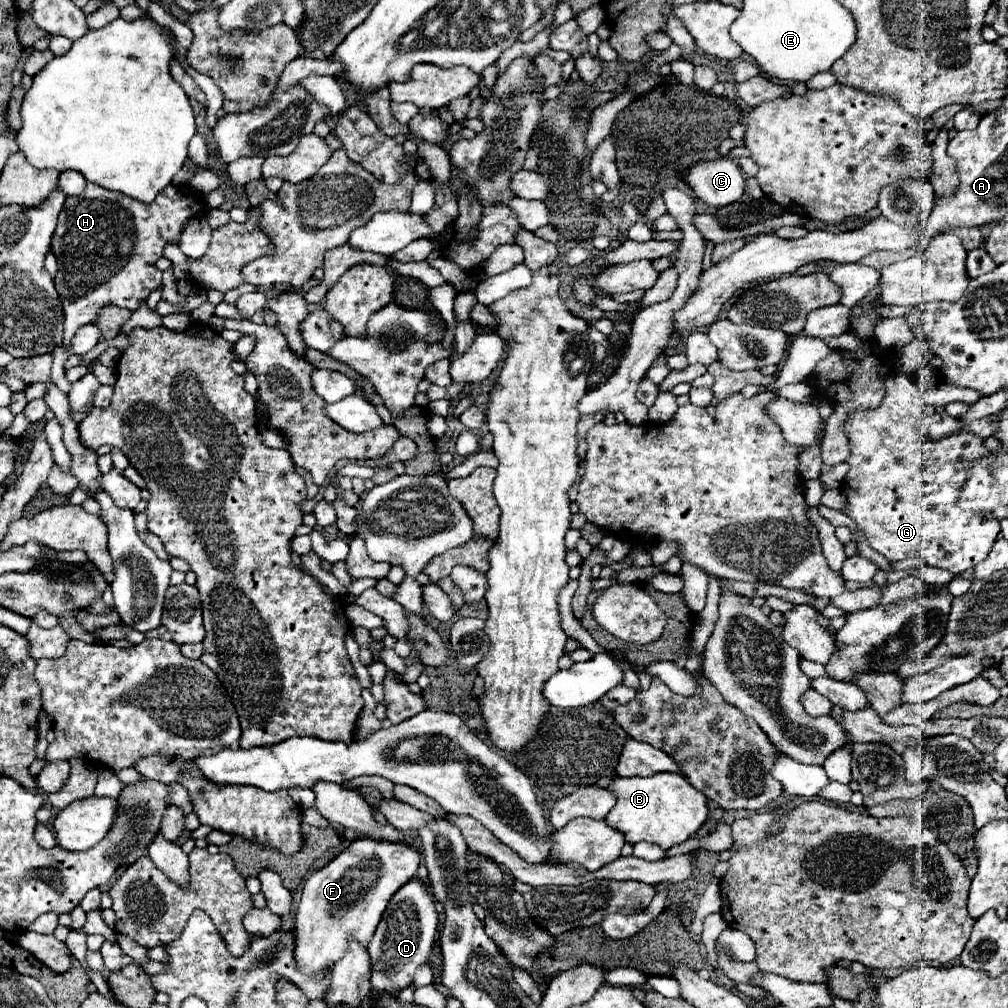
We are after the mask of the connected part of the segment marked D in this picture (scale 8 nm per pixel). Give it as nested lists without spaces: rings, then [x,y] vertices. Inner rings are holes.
[[[414,877],[394,893],[374,933],[374,939],[368,945],[372,961],[370,985],[378,991],[388,993],[398,993],[404,987],[412,985],[416,971],[430,959],[436,931],[438,931],[438,913],[434,909],[434,897],[430,895],[428,885],[422,879]]]

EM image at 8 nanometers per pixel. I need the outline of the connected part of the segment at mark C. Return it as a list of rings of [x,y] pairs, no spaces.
[[[728,157],[698,163],[686,169],[682,177],[694,189],[696,197],[712,207],[730,205],[738,201],[746,191],[742,169]]]

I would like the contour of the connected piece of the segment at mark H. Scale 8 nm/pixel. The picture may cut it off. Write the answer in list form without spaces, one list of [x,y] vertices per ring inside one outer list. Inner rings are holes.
[[[88,183],[80,197],[68,197],[52,237],[52,251],[58,259],[54,283],[64,307],[64,339],[60,347],[70,349],[78,329],[94,323],[102,307],[116,305],[134,311],[152,289],[160,287],[162,271],[154,263],[162,257],[164,243],[178,241],[182,227],[204,211],[204,197],[176,185],[168,185],[148,205],[116,191],[100,189],[94,183]]]

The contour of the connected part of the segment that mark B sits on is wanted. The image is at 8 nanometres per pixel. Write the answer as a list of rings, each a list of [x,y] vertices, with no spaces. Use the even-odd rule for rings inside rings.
[[[656,773],[650,777],[616,777],[614,783],[610,785],[610,789],[616,793],[616,805],[610,809],[610,813],[606,815],[606,823],[620,831],[628,843],[638,843],[638,841],[648,841],[654,843],[658,847],[662,847],[664,851],[670,849],[676,843],[686,841],[688,837],[692,837],[708,819],[708,799],[704,793],[700,793],[698,789],[694,789],[688,779],[680,773]]]

